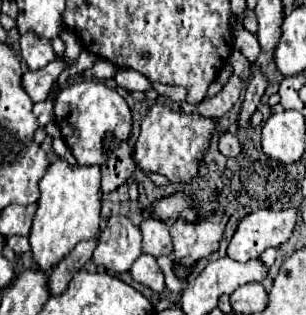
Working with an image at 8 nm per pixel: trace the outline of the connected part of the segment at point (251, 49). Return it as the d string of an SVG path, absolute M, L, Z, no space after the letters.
M239 20L235 22L235 48L249 60L249 64L253 64L261 52L255 36L249 30L245 30L245 26Z

